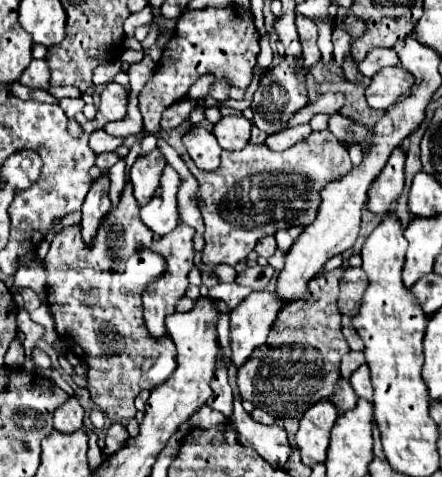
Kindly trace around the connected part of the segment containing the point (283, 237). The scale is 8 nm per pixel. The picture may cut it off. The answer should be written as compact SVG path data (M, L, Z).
M292 227L292 229L282 229L282 231L278 231L278 233L274 235L274 237L276 237L276 243L278 243L278 249L288 251L290 245L300 237L300 233L302 233L300 227Z

